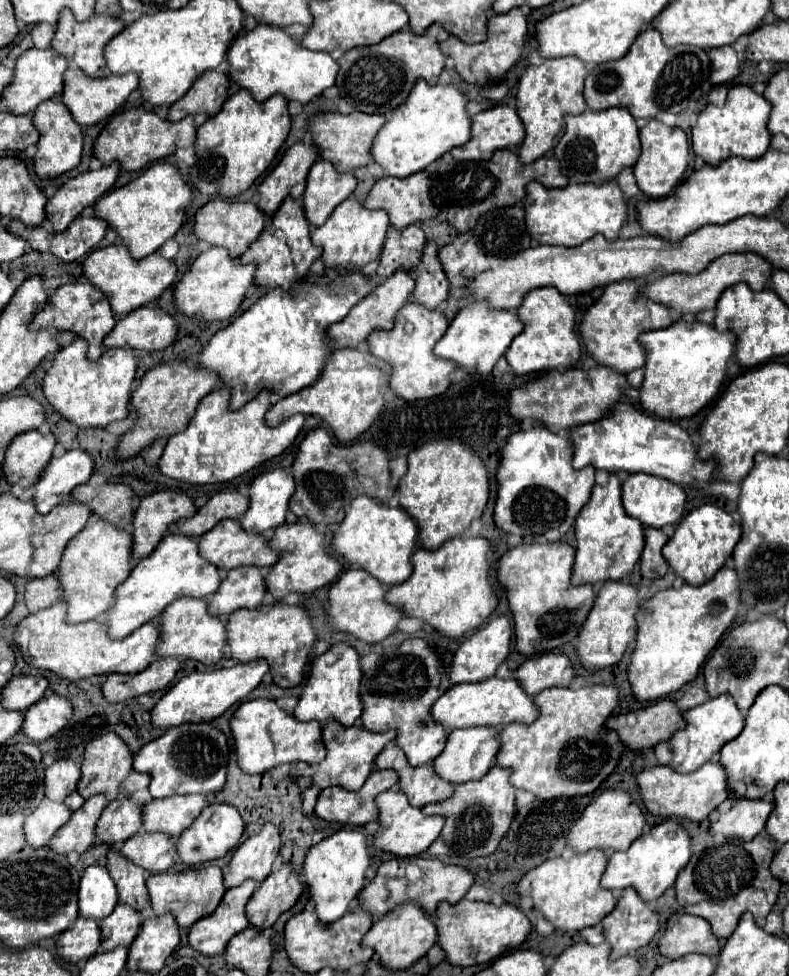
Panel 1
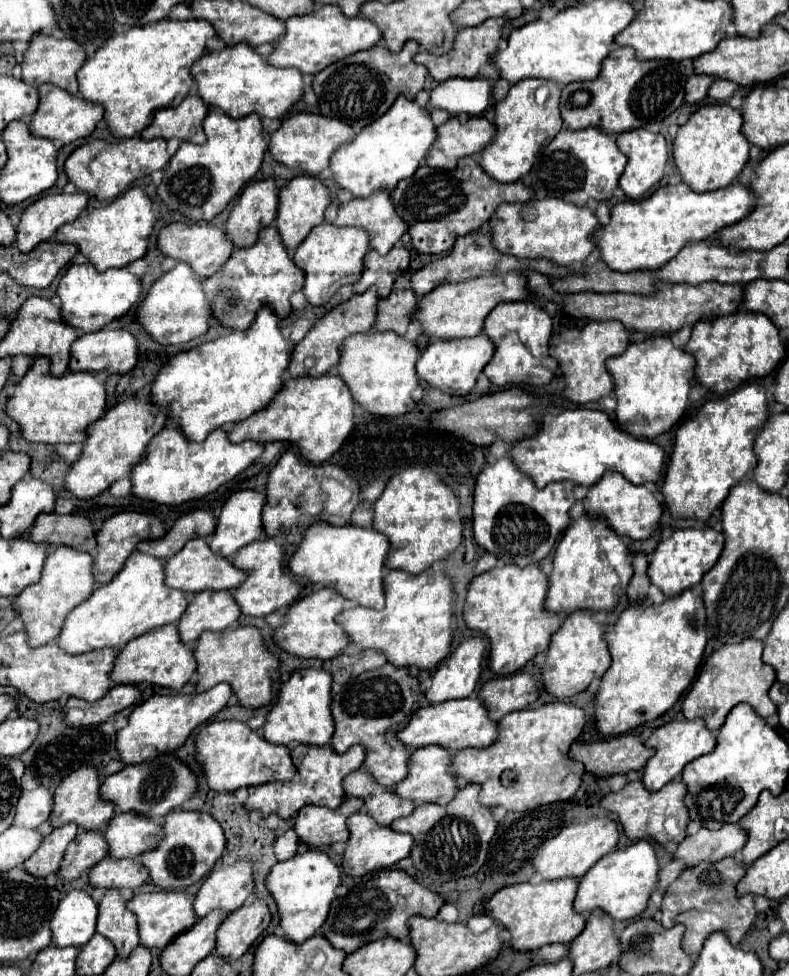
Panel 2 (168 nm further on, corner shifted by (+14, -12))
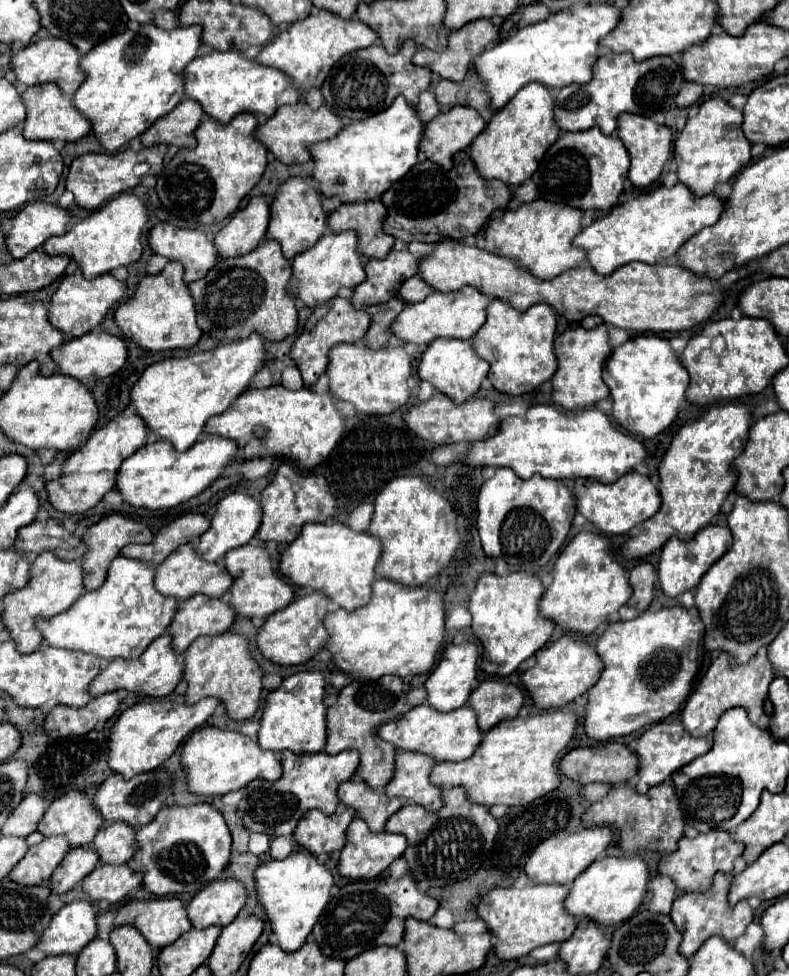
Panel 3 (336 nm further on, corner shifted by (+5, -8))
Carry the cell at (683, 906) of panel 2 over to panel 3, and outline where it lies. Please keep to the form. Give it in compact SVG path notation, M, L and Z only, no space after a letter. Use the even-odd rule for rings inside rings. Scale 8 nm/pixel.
M718 873L712 881L712 889L708 889L706 893L684 893L684 895L676 897L670 917L672 917L674 925L678 927L678 931L682 933L682 943L678 949L686 959L690 959L700 949L700 945L712 935L722 937L726 943L734 943L746 931L746 927L752 923L754 911L748 905L748 901L740 901L736 907L728 905L730 879L732 879L732 875Z

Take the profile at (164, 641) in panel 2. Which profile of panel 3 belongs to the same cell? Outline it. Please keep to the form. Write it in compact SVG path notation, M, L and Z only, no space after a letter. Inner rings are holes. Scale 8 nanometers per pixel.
M164 633L162 637L154 639L150 643L150 647L142 653L142 657L126 661L126 659L116 659L114 663L108 663L94 679L94 683L90 683L90 693L94 697L102 695L102 693L110 693L116 689L124 689L134 693L136 697L166 697L168 693L174 691L174 687L182 681L182 663L178 661L178 655L172 651L170 647L170 635Z

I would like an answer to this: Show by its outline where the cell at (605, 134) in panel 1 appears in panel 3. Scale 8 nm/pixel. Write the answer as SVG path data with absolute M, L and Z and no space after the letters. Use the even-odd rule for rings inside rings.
M592 127L576 133L560 133L532 179L540 197L546 201L580 207L582 211L608 209L618 203L628 177L628 167L630 157L624 143L616 135L604 135L598 127Z

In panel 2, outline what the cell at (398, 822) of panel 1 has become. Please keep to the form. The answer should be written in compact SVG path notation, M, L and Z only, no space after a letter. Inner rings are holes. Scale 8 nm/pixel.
M357 811L347 819L351 837L347 841L347 849L343 853L343 869L347 875L353 877L361 877L365 873L371 871L379 871L379 869L389 869L393 867L397 861L409 857L411 849L413 849L413 837L409 833L397 833L391 827L379 825L369 813L365 811Z

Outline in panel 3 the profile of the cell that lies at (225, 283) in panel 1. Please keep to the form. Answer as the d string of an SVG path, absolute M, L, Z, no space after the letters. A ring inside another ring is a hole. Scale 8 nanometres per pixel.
M168 261L158 275L144 275L136 291L114 309L114 321L126 339L146 351L190 349L200 339L202 331L196 325L194 299L184 283L184 267L178 261Z

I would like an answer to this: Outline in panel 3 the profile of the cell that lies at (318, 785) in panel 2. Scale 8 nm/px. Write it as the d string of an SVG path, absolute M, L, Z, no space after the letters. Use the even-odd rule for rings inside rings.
M292 751L280 753L282 763L282 777L276 783L256 779L244 787L242 801L238 803L238 811L242 813L242 825L252 833L266 833L266 835L292 835L302 815L310 809L318 809L324 815L332 815L338 807L338 785L346 779L352 779L356 767L360 763L358 751L342 751L338 755L328 753L304 753L296 755Z

